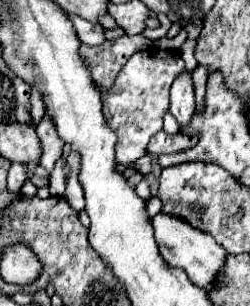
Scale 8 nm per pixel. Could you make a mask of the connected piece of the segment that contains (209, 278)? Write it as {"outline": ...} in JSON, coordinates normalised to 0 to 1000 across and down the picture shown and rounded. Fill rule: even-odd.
{"outline":[[[628,696],[604,722],[612,722],[620,788],[636,801],[644,840],[676,866],[740,879],[740,892],[788,938],[844,944],[844,925],[860,918],[860,899],[908,840],[900,814],[868,801],[852,775],[836,775],[828,761],[804,761],[796,748],[772,748],[772,735],[748,735],[748,722],[724,722],[724,709],[676,709],[668,696]]]}

